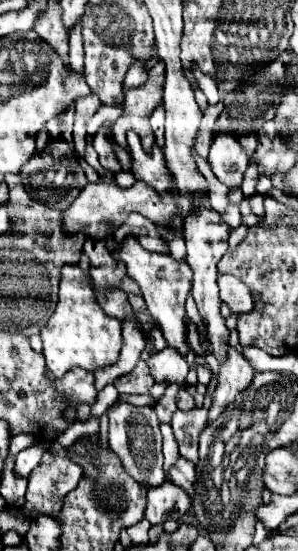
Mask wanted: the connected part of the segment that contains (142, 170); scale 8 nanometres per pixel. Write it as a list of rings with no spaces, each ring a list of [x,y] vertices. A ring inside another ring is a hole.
[[[132,131],[128,133],[128,147],[126,147],[128,155],[130,155],[130,163],[132,163],[132,175],[140,181],[146,181],[148,185],[152,185],[158,193],[174,193],[174,197],[180,201],[180,195],[176,193],[176,187],[172,183],[172,177],[168,173],[166,161],[164,161],[164,153],[158,145],[152,147],[152,153],[144,153],[138,135],[134,135]]]

